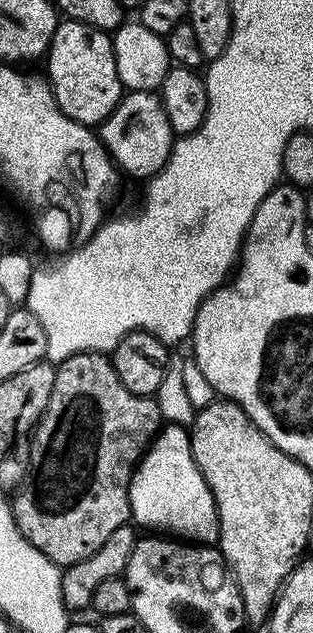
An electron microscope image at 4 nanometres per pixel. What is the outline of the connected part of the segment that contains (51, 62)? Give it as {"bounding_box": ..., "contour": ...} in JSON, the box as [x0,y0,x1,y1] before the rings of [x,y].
{"bounding_box":[44,21,124,127],"contour":[[[59,21],[50,41],[50,49],[44,55],[45,62],[45,73],[59,108],[84,126],[97,127],[122,99],[124,87],[116,72],[114,40],[107,31],[98,30],[83,22]]]}

